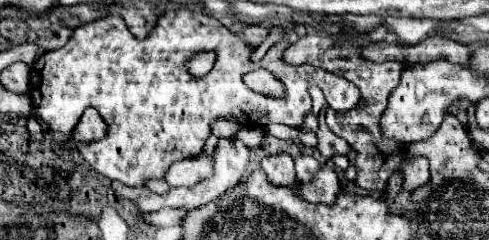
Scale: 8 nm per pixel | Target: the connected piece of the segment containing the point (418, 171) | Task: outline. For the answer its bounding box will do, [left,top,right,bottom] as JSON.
[283,29,430,193]

